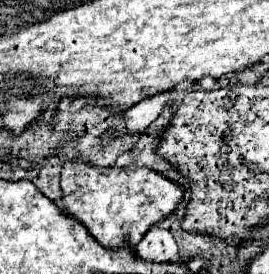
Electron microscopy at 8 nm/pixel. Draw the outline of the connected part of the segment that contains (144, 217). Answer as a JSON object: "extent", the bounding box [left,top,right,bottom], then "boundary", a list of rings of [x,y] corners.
{"extent":[61,162,183,248],"boundary":[[[67,162],[61,172],[61,210],[75,216],[105,248],[135,248],[145,232],[165,220],[181,202],[183,188],[147,168],[101,168]]]}

